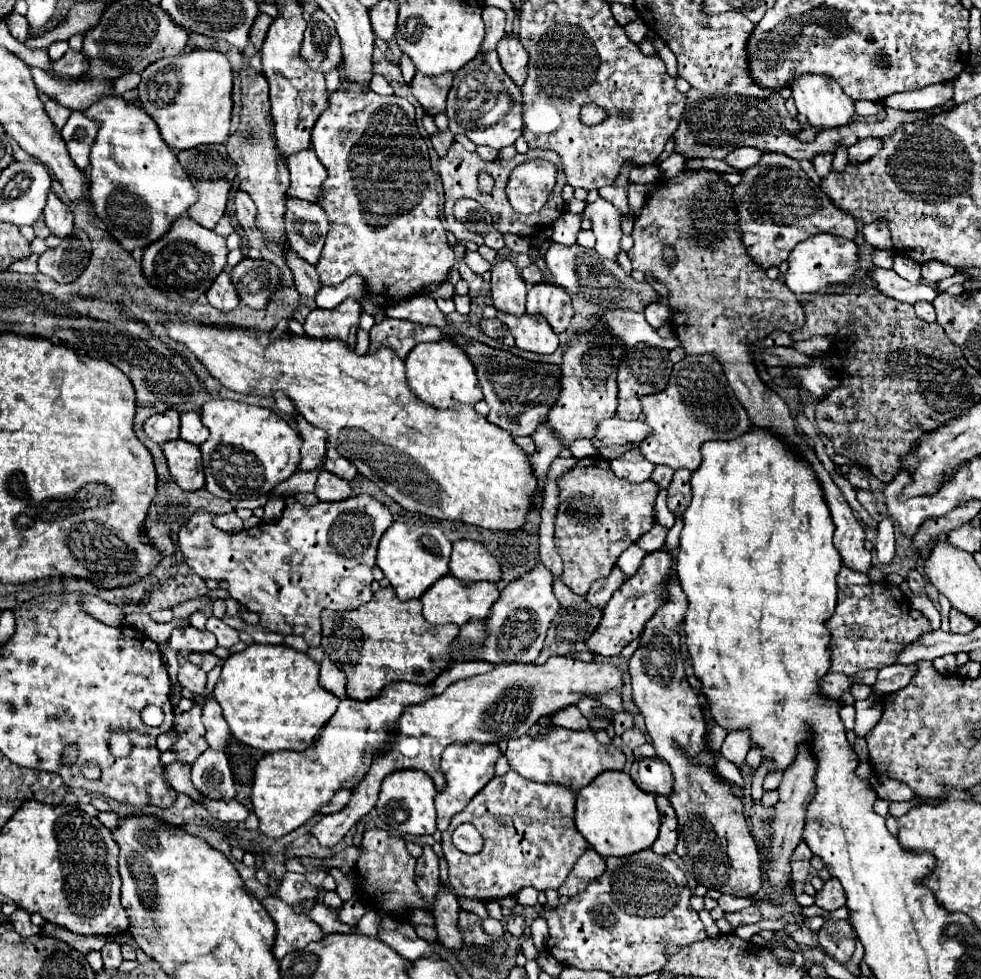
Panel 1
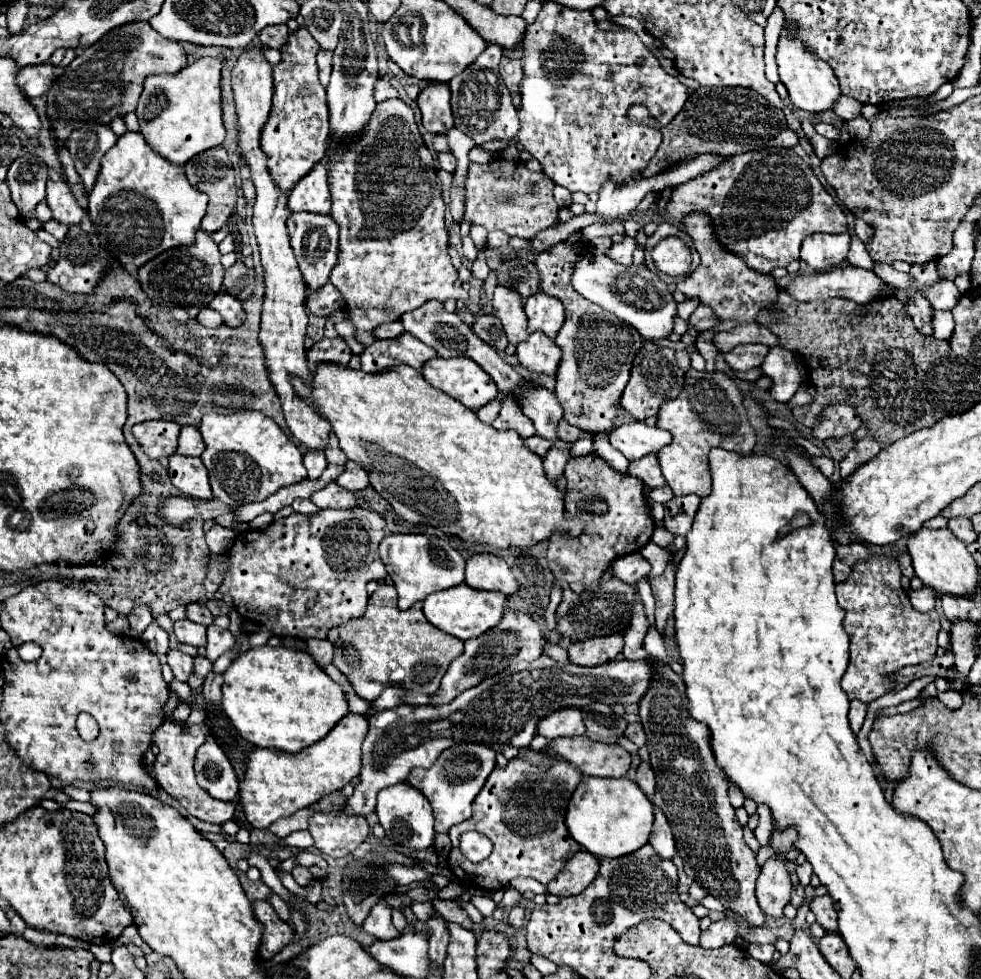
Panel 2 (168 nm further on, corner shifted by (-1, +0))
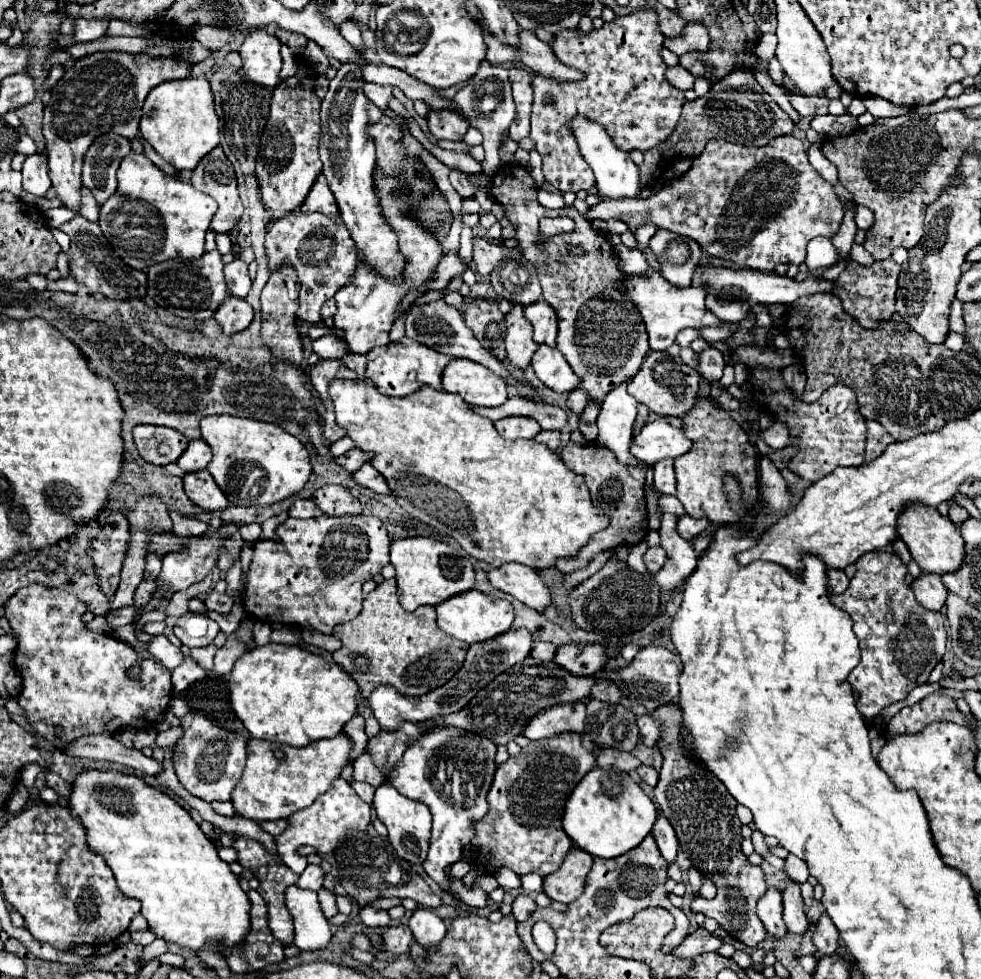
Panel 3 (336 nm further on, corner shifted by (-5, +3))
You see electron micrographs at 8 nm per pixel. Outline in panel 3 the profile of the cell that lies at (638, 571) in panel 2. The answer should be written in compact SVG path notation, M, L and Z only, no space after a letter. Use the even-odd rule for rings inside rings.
M655 546L655 548L649 548L645 552L645 566L649 572L657 572L661 570L661 566L665 564L667 556L665 556L665 550L661 546Z

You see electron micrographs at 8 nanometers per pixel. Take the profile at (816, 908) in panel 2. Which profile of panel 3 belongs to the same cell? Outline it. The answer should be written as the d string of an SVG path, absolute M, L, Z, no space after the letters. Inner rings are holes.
M823 914L821 920L817 922L817 928L813 932L813 944L817 950L815 954L819 954L819 956L833 956L837 946L839 946L837 928L827 914Z

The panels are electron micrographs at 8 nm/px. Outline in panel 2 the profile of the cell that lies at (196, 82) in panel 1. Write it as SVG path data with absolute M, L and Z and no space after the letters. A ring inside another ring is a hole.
M201 57L177 75L149 75L145 79L141 101L137 105L141 133L167 161L183 165L193 155L225 141L227 131L221 113L221 69L221 59Z

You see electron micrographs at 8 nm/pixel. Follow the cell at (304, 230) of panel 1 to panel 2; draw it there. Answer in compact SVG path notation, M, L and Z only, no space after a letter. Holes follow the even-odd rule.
M291 213L287 225L289 225L291 247L295 251L303 279L305 279L309 291L315 291L329 281L329 273L337 263L339 227L329 215L319 215L319 213Z

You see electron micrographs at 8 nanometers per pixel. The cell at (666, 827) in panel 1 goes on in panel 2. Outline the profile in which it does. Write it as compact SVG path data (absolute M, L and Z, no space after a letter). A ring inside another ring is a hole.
M655 807L655 823L653 823L653 833L649 837L649 843L653 845L653 849L663 859L671 859L675 855L675 851L677 851L669 821L667 821L667 817L663 815L663 811L659 807Z

